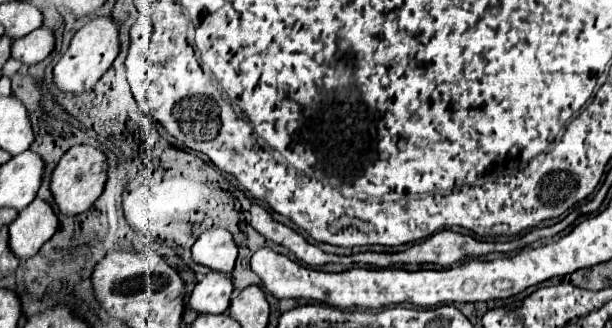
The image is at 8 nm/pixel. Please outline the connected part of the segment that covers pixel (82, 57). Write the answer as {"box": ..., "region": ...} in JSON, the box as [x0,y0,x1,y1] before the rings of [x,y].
{"box":[54,16,120,94],"region":[[[112,16],[92,18],[74,34],[68,52],[54,66],[54,84],[60,90],[74,94],[90,90],[102,78],[102,74],[112,66],[118,52],[120,52],[120,38],[118,38],[118,24],[114,22],[114,18]]]}

